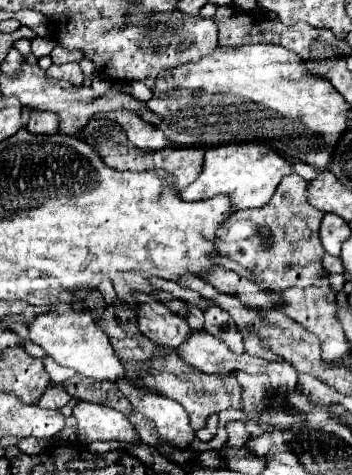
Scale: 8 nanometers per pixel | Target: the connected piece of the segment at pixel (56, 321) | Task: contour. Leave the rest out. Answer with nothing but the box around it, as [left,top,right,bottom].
[28,308,124,380]

